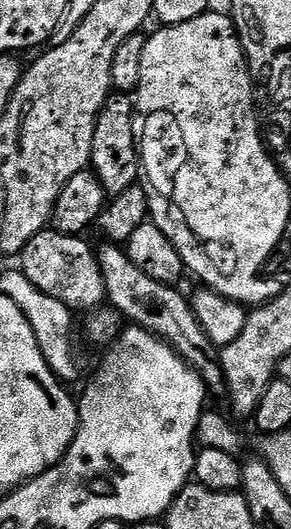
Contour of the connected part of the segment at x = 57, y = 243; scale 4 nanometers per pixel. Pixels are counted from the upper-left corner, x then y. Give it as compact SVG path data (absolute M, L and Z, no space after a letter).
M46 229L35 233L35 237L31 237L31 241L27 241L27 245L19 256L19 270L43 293L47 293L47 297L55 297L55 301L63 301L63 305L67 305L70 311L74 313L92 313L106 302L105 286L103 285L103 273L99 273L99 261L97 260L96 250L85 244L86 240L79 235L64 235L52 229Z

